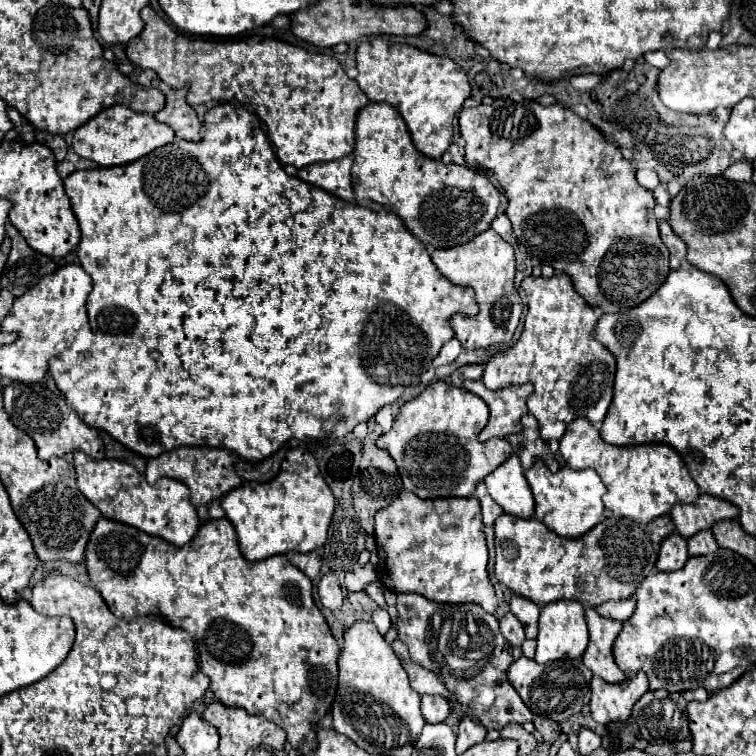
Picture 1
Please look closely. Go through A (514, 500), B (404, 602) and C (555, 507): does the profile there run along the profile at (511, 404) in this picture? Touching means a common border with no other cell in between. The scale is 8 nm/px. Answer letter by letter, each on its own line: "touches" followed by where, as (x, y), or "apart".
A: apart
B: apart
C: apart

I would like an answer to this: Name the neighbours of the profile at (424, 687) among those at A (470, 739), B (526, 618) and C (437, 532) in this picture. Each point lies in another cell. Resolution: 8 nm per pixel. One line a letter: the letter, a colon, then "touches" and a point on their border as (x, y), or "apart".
A: apart
B: apart
C: apart

